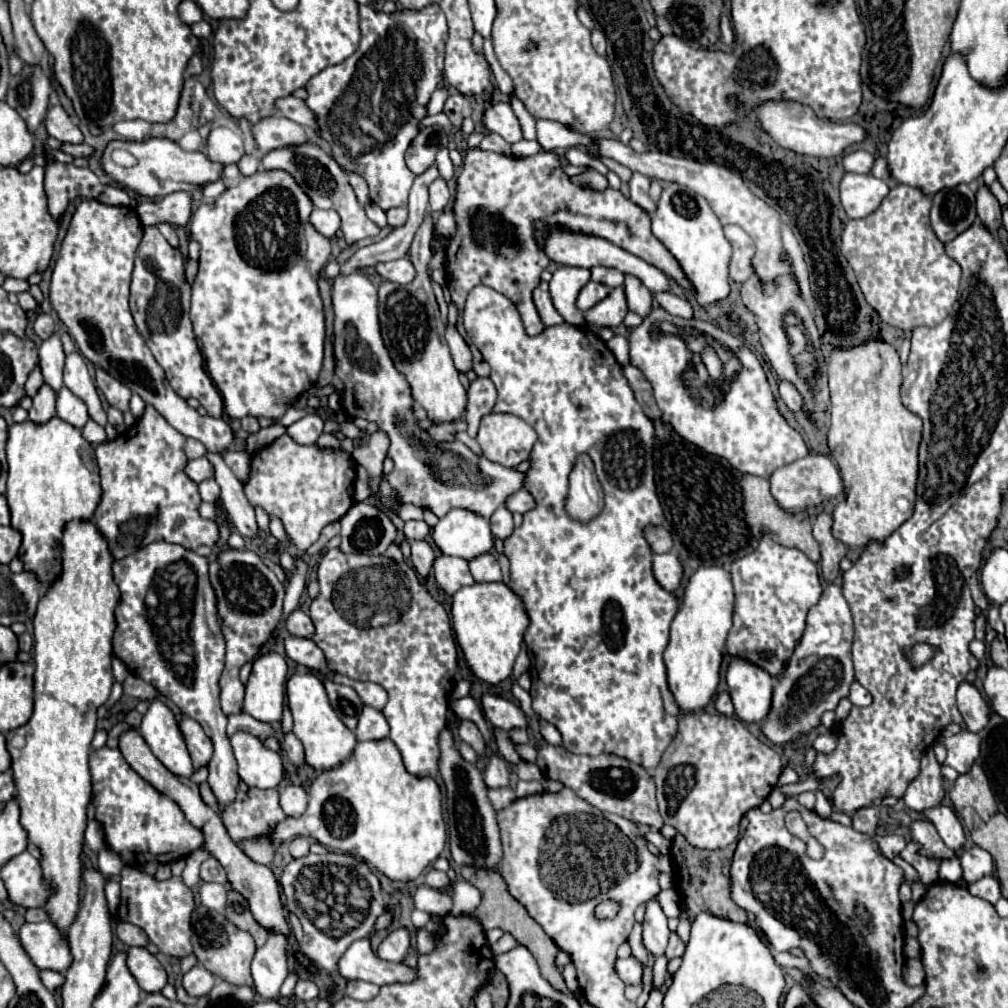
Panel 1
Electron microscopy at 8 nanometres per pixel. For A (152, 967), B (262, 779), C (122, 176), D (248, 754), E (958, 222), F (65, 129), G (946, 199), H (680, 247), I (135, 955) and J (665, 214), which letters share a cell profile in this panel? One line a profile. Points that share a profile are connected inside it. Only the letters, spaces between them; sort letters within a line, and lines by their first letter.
A I
B D
C
E G
F
H J

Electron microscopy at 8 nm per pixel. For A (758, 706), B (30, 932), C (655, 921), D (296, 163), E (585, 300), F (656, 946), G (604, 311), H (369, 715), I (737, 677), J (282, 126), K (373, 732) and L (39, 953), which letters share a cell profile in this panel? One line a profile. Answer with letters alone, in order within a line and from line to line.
A I
B L
C F
D
E
G
H K
J

